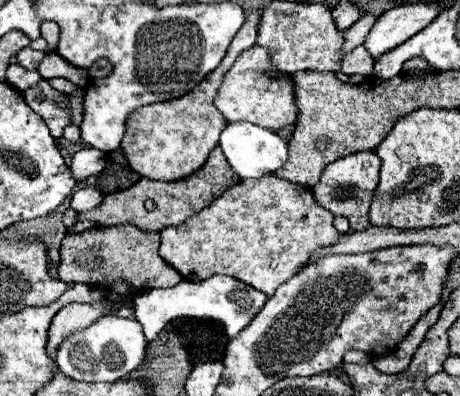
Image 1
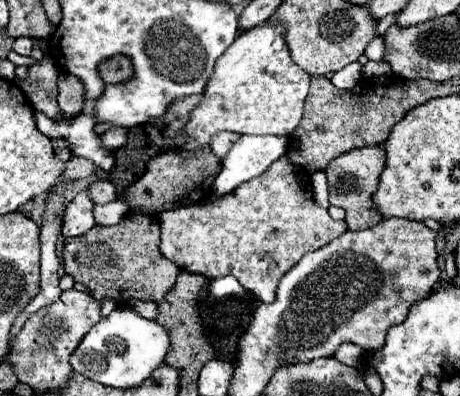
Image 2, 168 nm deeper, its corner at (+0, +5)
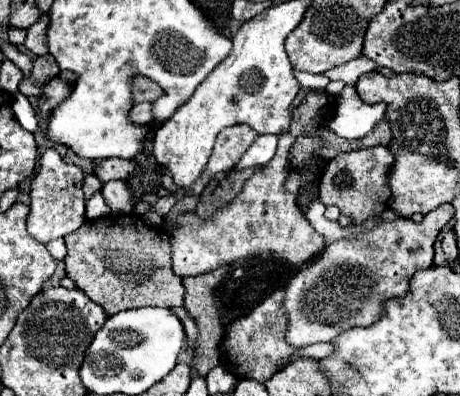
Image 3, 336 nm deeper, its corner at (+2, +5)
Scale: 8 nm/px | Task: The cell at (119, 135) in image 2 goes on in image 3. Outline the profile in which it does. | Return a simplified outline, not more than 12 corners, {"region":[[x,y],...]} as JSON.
{"region":[[150,103],[130,109],[130,121],[146,125],[152,121]]}

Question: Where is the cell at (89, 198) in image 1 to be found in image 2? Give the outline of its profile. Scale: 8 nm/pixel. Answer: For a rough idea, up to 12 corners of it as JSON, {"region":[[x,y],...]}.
{"region":[[96,181],[90,185],[94,203],[110,203],[116,199],[112,181]]}

